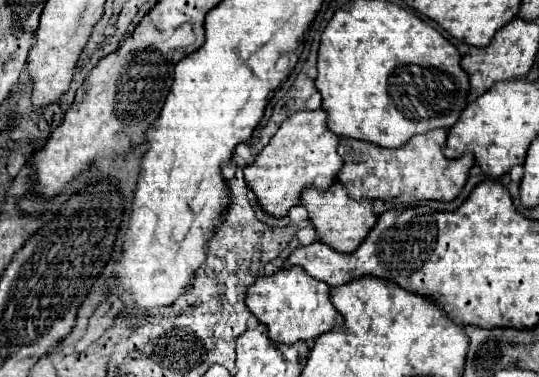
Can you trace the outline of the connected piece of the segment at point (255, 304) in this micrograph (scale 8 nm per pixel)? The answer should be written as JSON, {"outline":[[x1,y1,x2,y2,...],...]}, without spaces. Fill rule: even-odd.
{"outline":[[296,266,278,270,272,276,260,276,258,282,246,290,246,306,262,324,268,326,270,340,284,344,314,340,336,328,338,320,338,312,330,302,330,286]]}

